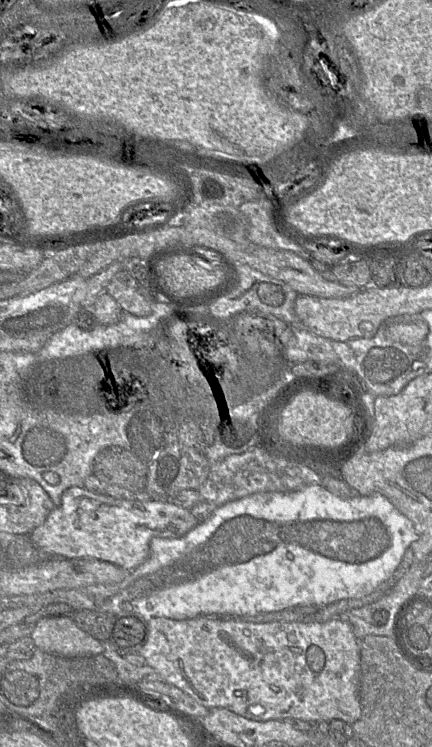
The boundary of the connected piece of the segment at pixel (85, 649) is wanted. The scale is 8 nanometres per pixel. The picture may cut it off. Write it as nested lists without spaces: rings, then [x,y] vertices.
[[[72,616],[41,619],[31,637],[36,648],[61,657],[77,658],[104,653],[102,642],[82,630]]]

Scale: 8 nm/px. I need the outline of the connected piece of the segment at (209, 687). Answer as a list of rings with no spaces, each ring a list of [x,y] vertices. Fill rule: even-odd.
[[[155,617],[149,621],[148,638],[139,654],[145,658],[146,665],[160,674],[162,681],[179,688],[200,705],[208,709],[225,708],[253,721],[302,720],[328,722],[342,720],[352,725],[359,720],[362,713],[359,701],[360,641],[356,638],[352,626],[341,618],[332,618],[323,622],[253,623],[239,617],[196,617],[185,620]]]

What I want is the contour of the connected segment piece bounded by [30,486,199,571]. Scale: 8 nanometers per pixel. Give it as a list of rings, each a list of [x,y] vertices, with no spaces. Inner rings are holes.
[[[73,486],[63,493],[60,505],[55,506],[45,522],[31,532],[30,538],[38,548],[54,558],[95,558],[133,571],[149,557],[152,538],[179,538],[198,523],[190,509],[171,502],[119,499],[92,492],[84,486]]]

